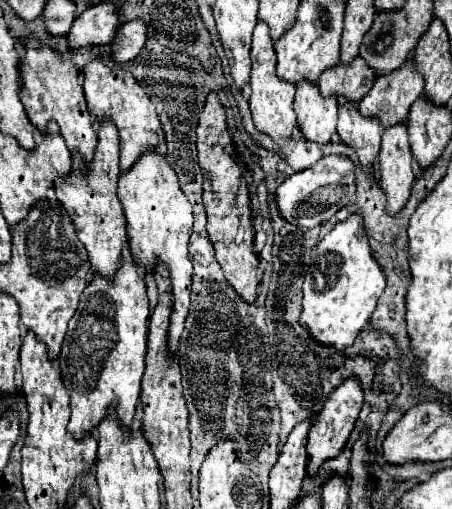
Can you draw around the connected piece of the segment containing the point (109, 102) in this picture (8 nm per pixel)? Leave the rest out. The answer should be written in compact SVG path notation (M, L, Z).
M92 56L90 62L84 66L84 94L86 94L90 114L94 114L98 120L108 118L118 126L118 130L120 130L120 168L122 170L128 170L132 166L132 162L142 154L142 150L146 150L148 146L160 144L158 132L162 130L162 126L160 126L158 114L156 114L156 108L150 102L150 98L146 96L146 92L140 88L140 84L134 78L130 78L130 74L116 74L104 64L104 60L100 56Z

